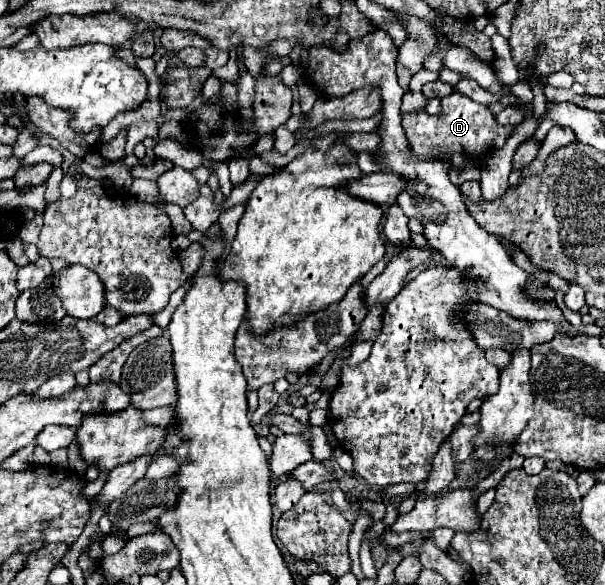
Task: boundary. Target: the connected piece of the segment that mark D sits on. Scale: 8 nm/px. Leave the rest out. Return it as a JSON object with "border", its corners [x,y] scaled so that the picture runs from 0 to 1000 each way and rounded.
{"border":[[[749,157],[739,168],[729,168],[729,191],[719,198],[709,198],[706,191],[693,188],[679,195],[666,195],[663,202],[679,256],[693,267],[732,274],[745,287],[779,287],[782,274],[785,284],[795,287],[798,274],[815,256],[831,250],[831,243],[838,243],[838,236],[851,222],[851,215],[825,215],[805,181],[788,178],[779,168],[755,157]]]}

